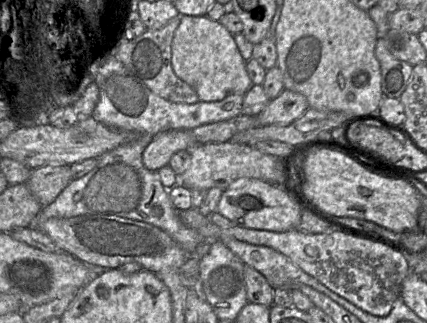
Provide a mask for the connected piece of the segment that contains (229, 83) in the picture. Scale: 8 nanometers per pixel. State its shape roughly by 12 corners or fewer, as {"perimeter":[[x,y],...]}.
{"perimeter":[[182,16],[176,76],[204,102],[253,85],[234,35],[207,16]]}

